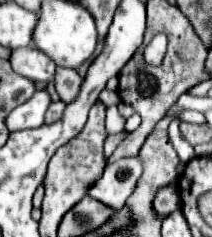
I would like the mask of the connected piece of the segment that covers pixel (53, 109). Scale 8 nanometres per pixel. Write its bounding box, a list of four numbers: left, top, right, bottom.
[44,101,64,123]

